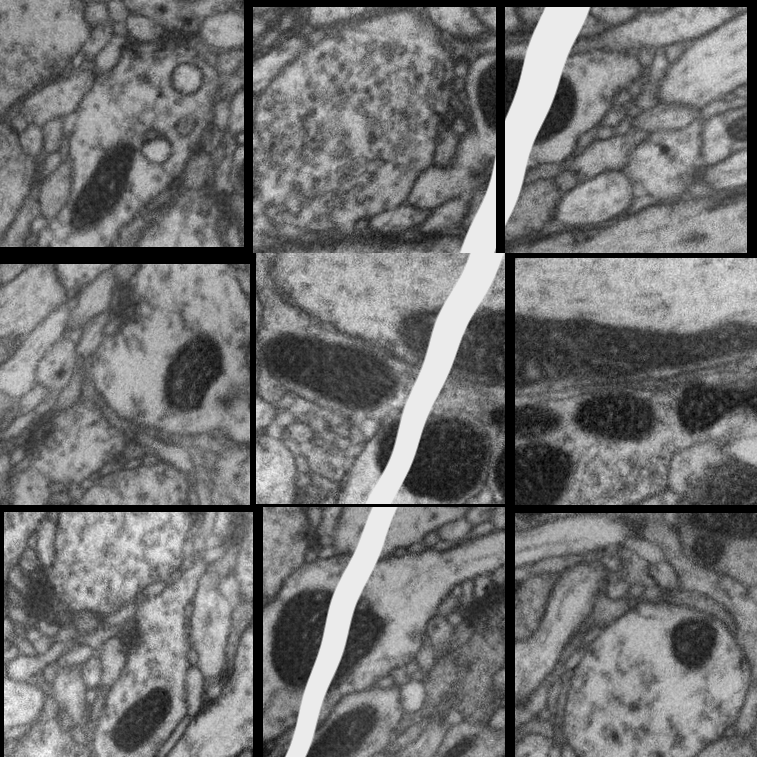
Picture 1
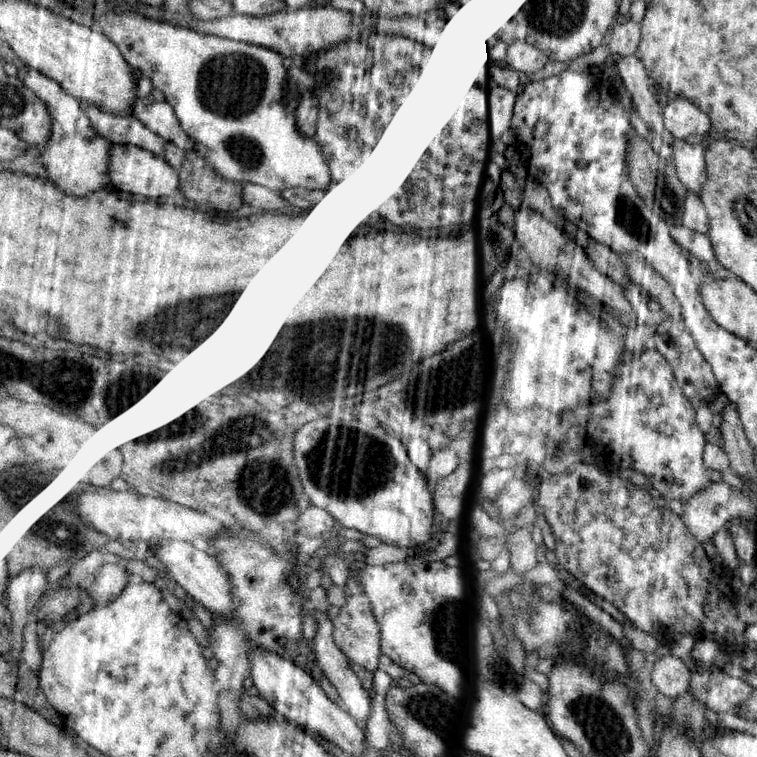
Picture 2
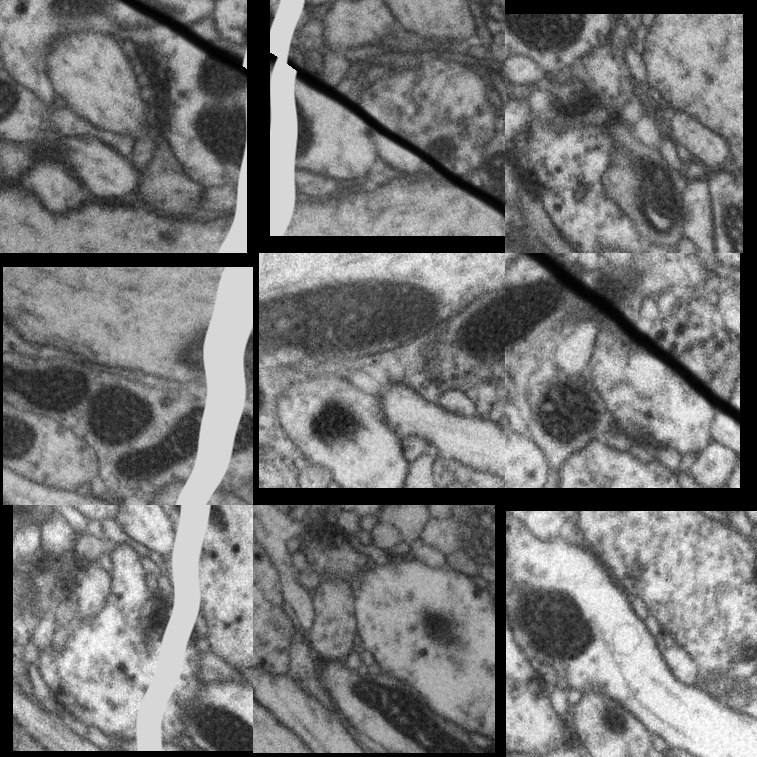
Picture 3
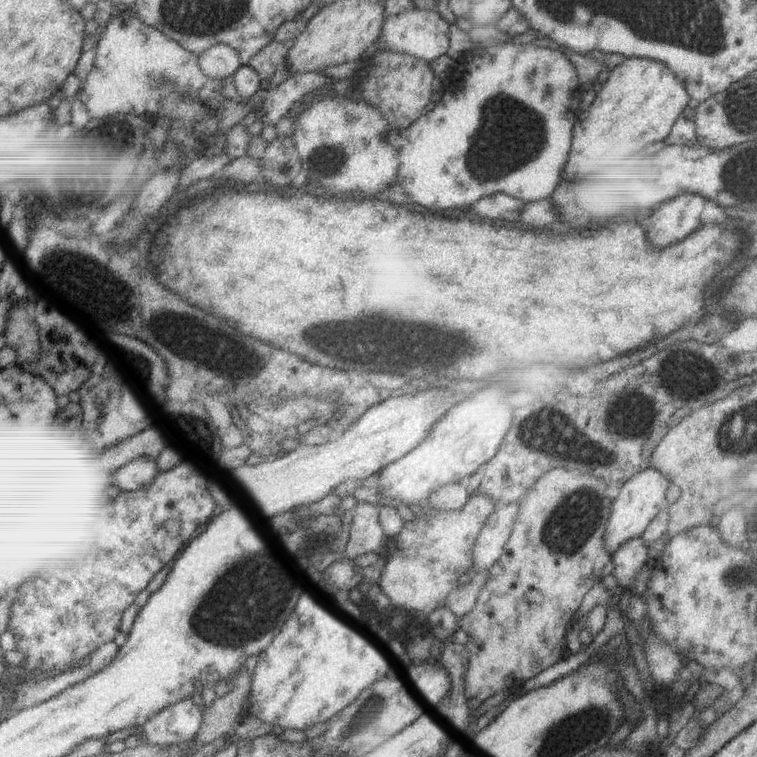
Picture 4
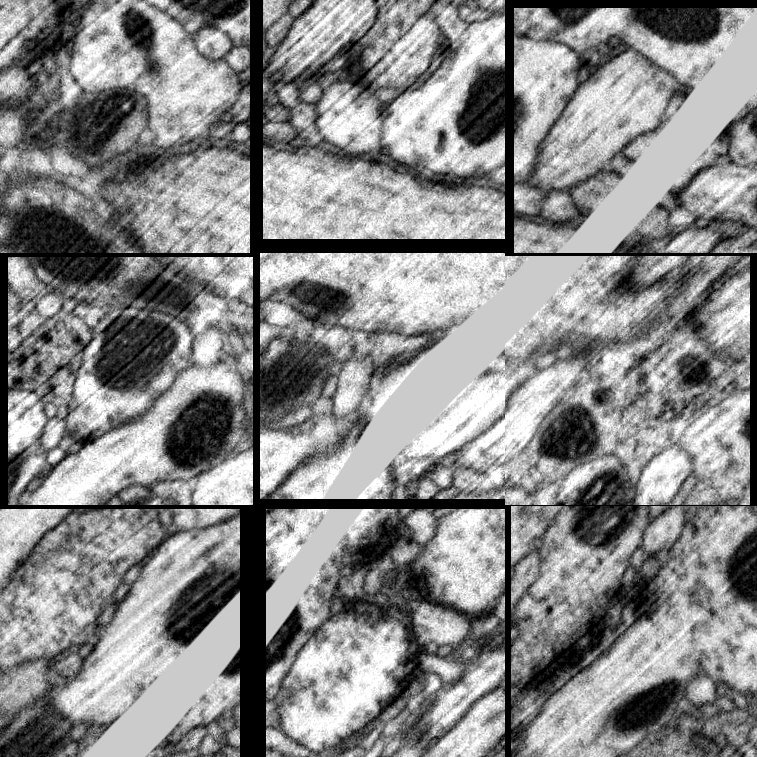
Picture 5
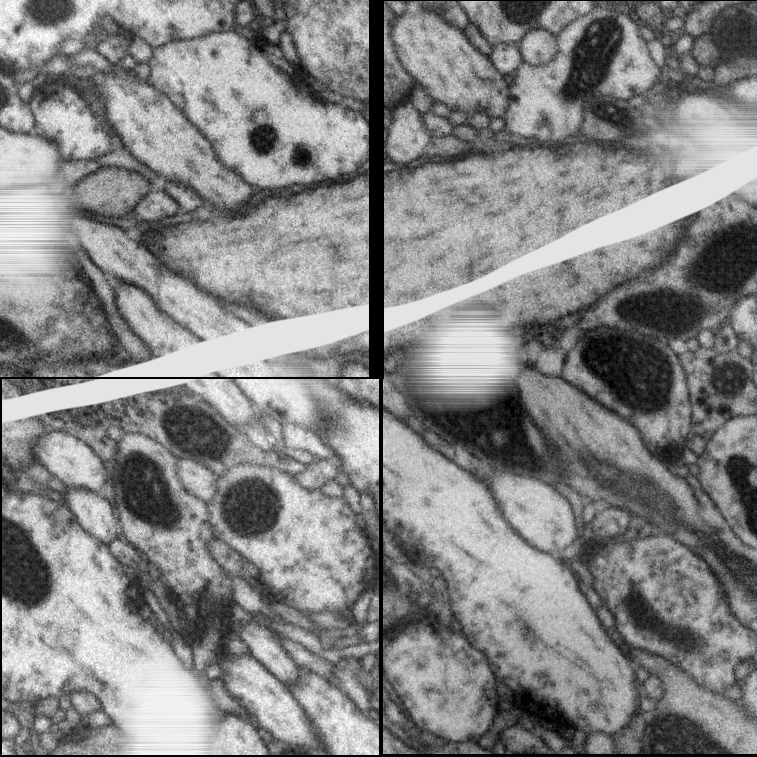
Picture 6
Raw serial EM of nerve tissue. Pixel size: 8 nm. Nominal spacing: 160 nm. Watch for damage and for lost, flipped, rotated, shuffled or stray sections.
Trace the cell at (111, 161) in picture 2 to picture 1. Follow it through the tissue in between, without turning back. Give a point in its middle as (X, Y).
(593, 202)

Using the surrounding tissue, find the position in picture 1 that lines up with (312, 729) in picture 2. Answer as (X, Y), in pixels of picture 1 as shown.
(493, 733)

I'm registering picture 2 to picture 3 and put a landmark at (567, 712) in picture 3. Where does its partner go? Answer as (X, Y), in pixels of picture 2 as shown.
(539, 717)

